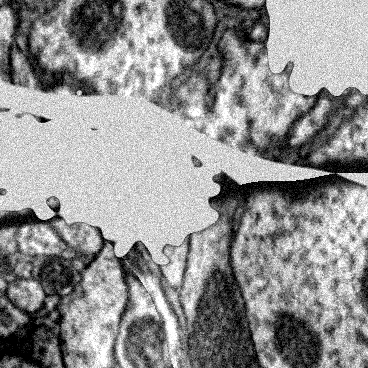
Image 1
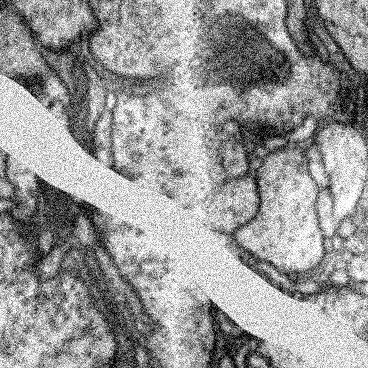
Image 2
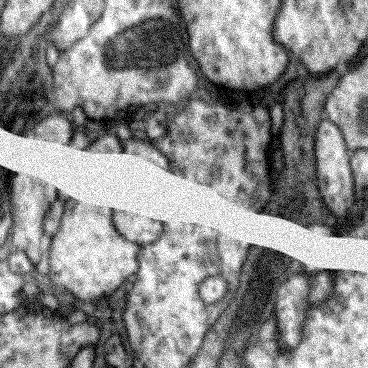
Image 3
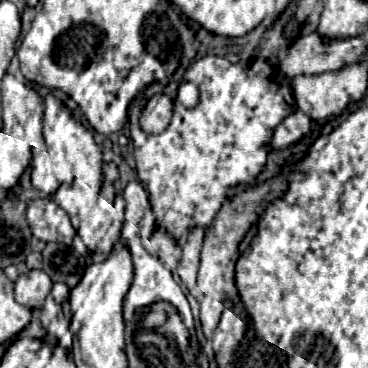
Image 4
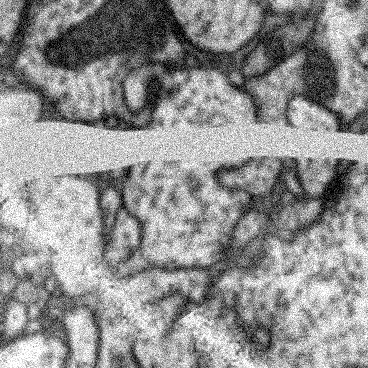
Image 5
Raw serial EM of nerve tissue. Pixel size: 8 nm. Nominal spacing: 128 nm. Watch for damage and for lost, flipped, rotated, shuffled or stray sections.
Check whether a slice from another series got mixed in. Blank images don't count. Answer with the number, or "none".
none

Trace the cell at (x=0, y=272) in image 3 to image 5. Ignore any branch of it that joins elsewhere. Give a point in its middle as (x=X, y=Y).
(x=15, y=320)

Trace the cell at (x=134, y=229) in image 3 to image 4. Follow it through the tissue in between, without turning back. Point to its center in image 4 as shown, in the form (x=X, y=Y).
(x=136, y=198)

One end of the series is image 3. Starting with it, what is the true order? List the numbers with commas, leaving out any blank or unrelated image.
3, 2, 5, 4, 1

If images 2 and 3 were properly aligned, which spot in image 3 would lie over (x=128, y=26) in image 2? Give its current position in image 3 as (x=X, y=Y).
(x=246, y=20)

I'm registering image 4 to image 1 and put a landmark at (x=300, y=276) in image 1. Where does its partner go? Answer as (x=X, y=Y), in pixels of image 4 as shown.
(x=310, y=283)

